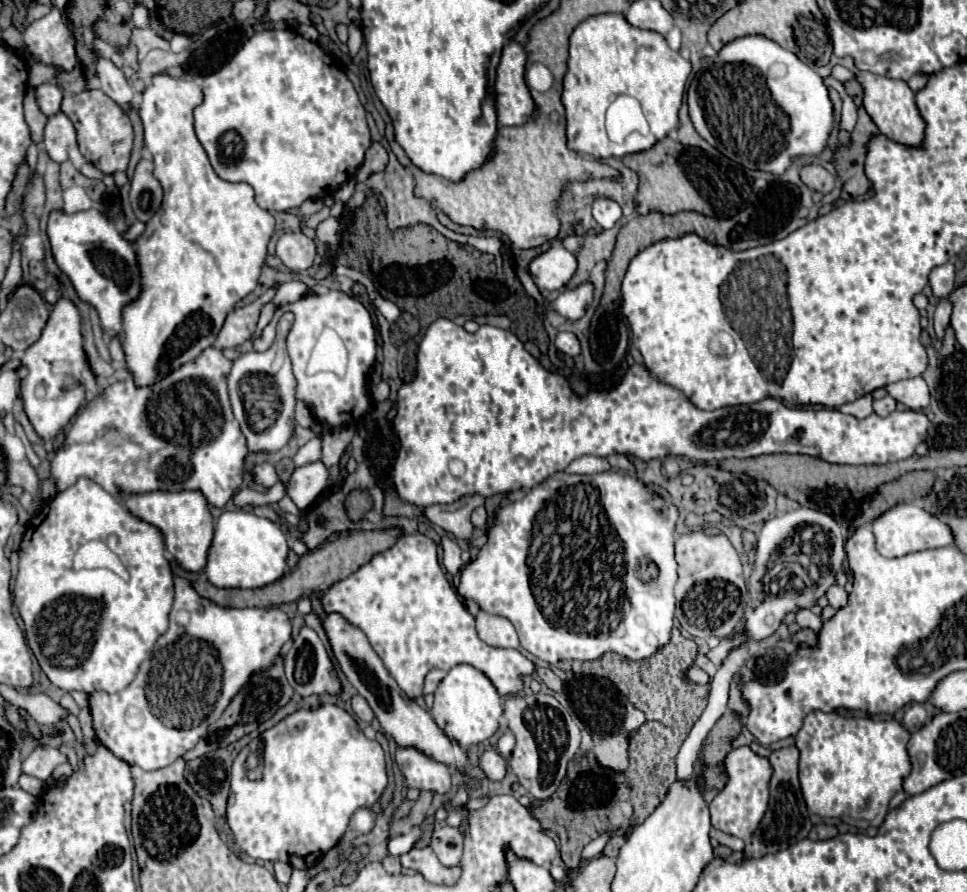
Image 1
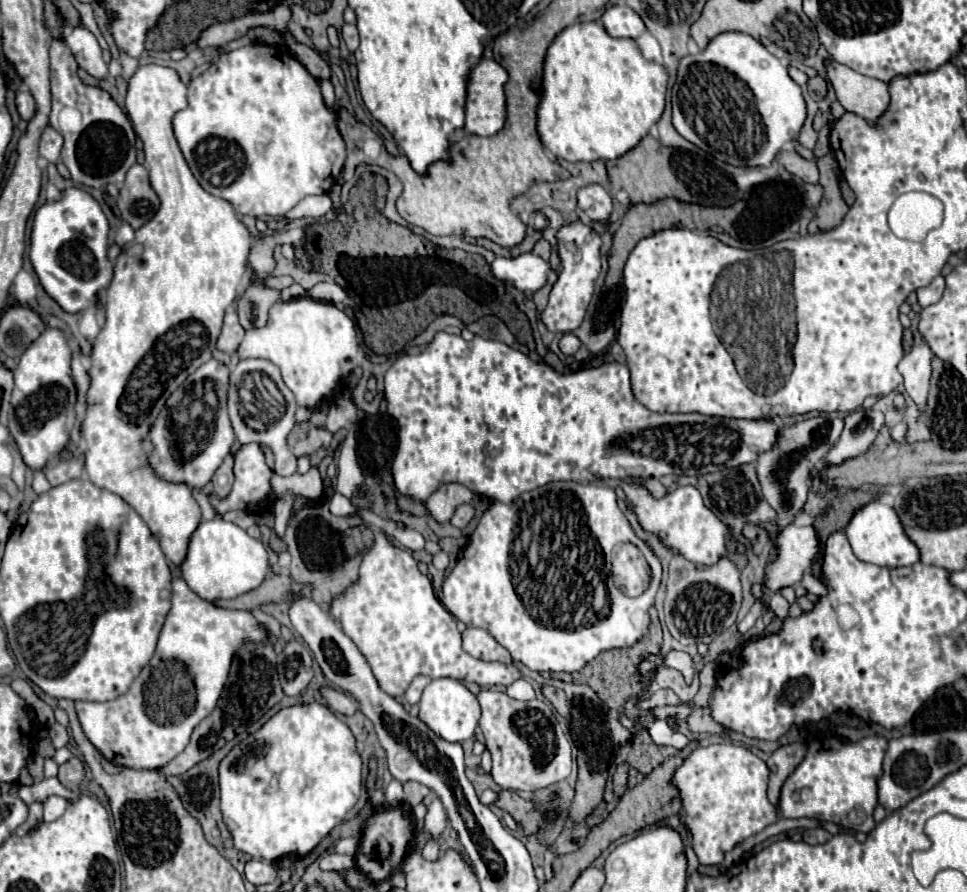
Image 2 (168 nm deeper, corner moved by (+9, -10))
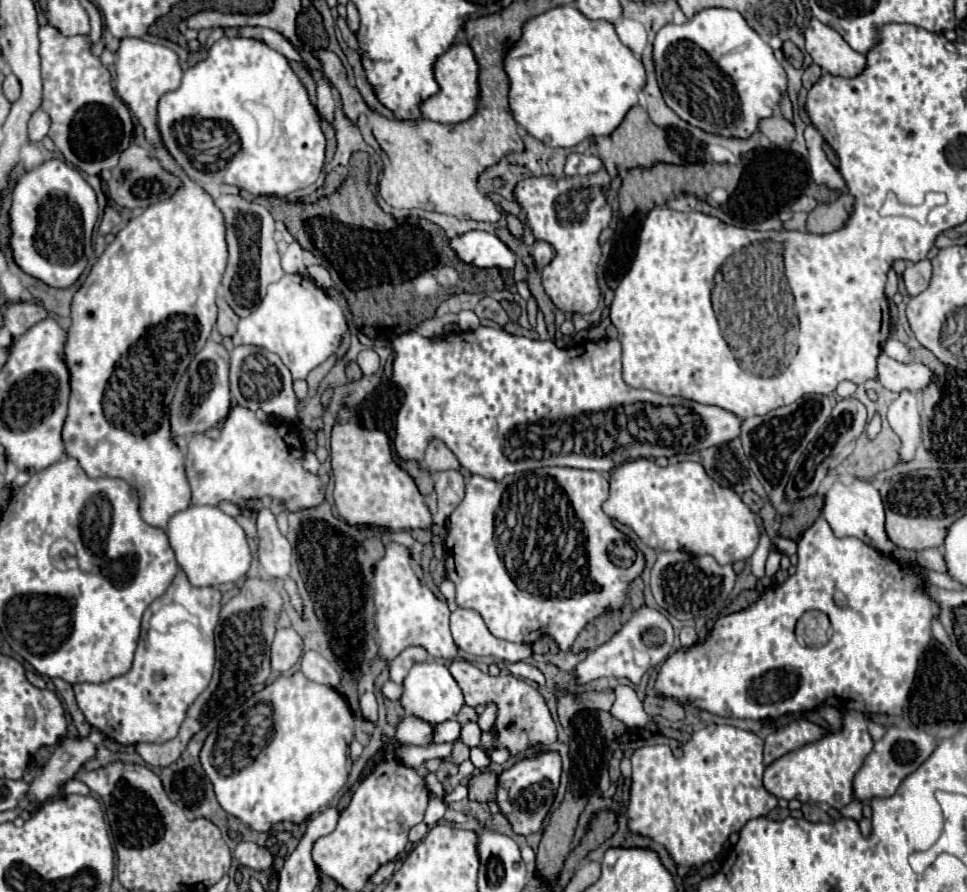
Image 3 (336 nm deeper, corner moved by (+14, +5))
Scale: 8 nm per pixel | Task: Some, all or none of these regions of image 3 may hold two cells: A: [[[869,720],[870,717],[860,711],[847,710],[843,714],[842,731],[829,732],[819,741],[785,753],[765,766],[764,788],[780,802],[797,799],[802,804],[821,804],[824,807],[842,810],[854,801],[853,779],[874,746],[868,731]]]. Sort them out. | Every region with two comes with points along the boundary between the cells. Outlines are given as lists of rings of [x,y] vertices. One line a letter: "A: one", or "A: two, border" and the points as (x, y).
A: one

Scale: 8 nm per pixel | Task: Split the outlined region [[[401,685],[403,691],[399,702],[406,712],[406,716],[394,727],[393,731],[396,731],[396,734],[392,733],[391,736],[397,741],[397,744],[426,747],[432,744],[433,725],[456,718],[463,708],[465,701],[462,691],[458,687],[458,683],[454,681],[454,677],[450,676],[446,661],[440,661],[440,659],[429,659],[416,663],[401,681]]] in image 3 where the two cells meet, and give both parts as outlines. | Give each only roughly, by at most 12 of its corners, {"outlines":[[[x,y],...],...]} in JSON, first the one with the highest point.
{"outlines":[[[446,661],[416,663],[401,681],[405,715],[432,725],[465,704]],[[404,716],[394,727],[397,744],[426,747],[434,726]]]}

